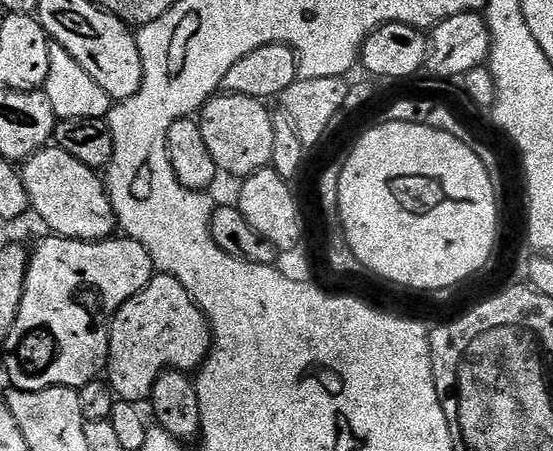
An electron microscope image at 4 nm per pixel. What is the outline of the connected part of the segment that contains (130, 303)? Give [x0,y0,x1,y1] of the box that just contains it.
[106,273,214,403]

